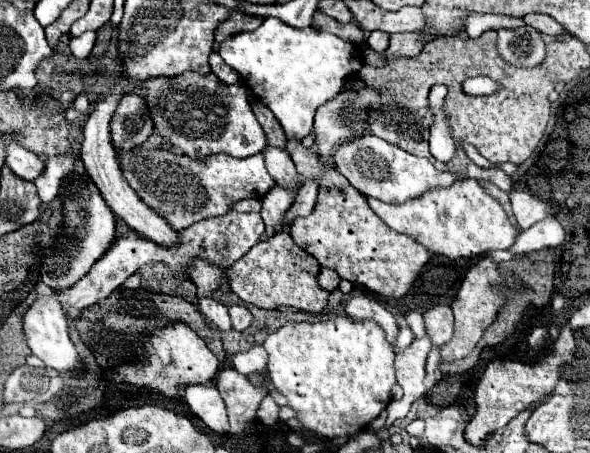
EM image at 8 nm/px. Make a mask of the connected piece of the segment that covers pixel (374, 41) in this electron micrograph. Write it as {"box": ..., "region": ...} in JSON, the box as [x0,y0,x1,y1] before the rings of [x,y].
{"box":[368,30,388,52],"region":[[[374,30],[374,32],[370,32],[370,36],[368,36],[368,46],[372,48],[372,50],[376,50],[376,52],[384,52],[386,48],[388,48],[388,32],[380,32],[380,30]]]}

